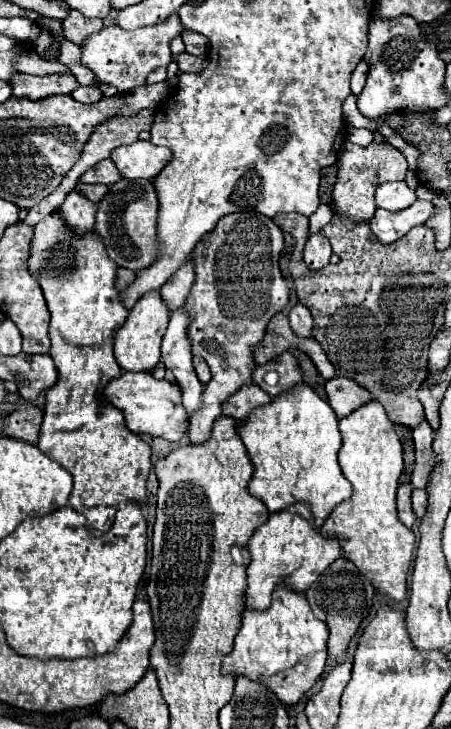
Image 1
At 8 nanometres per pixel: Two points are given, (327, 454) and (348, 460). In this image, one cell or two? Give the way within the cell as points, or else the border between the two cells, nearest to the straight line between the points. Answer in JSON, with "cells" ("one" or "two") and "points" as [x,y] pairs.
{"cells":"two","points":[[347,500],[352,496],[353,487],[349,480],[345,478],[339,466],[338,453],[342,446],[342,436],[339,430],[338,419]]}

